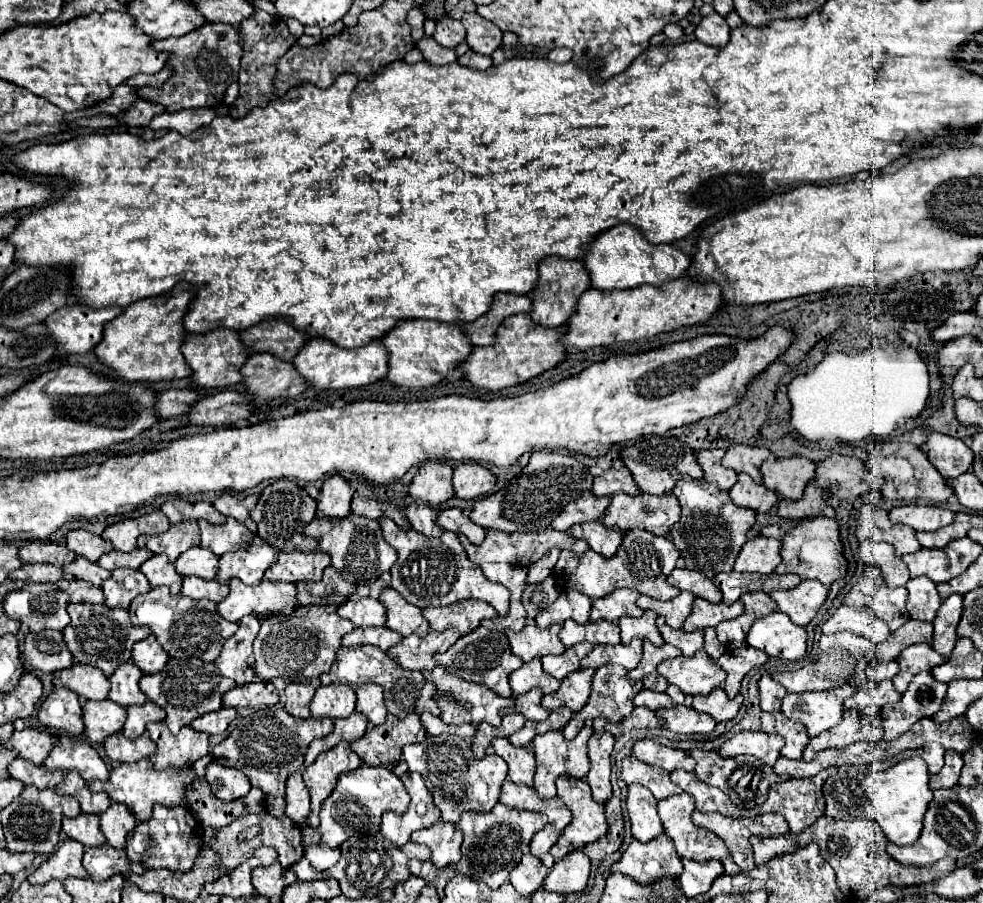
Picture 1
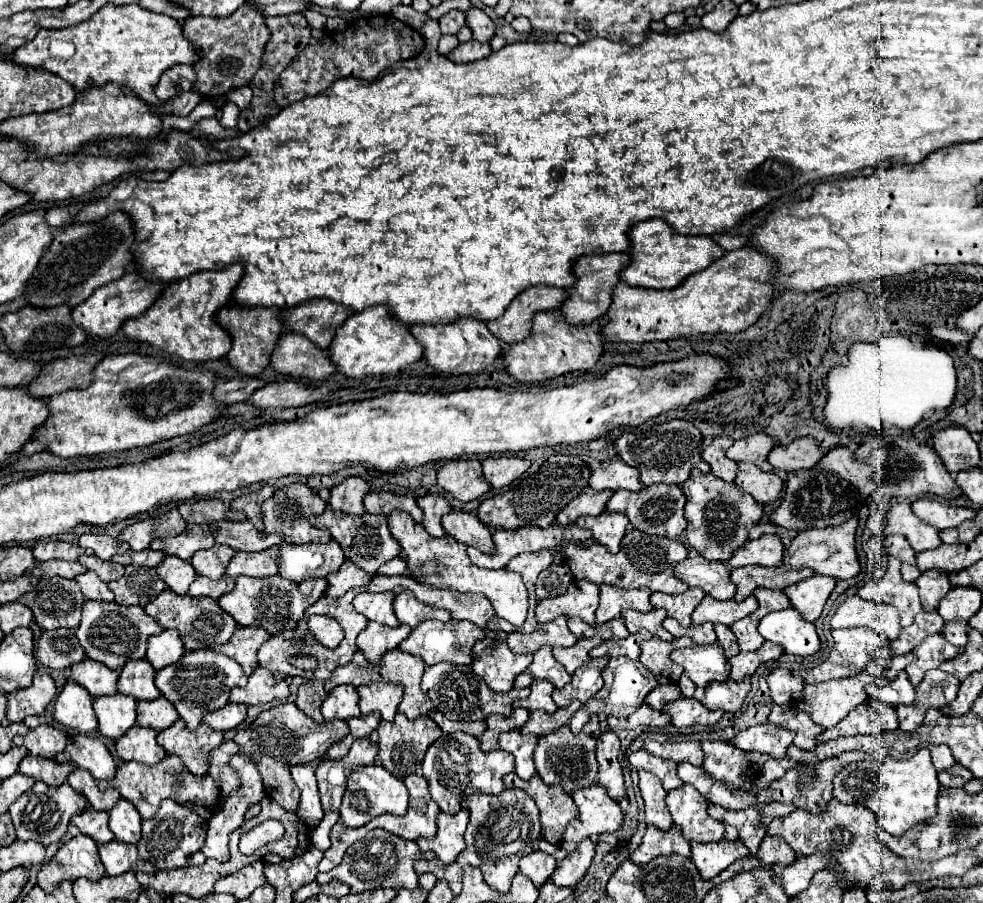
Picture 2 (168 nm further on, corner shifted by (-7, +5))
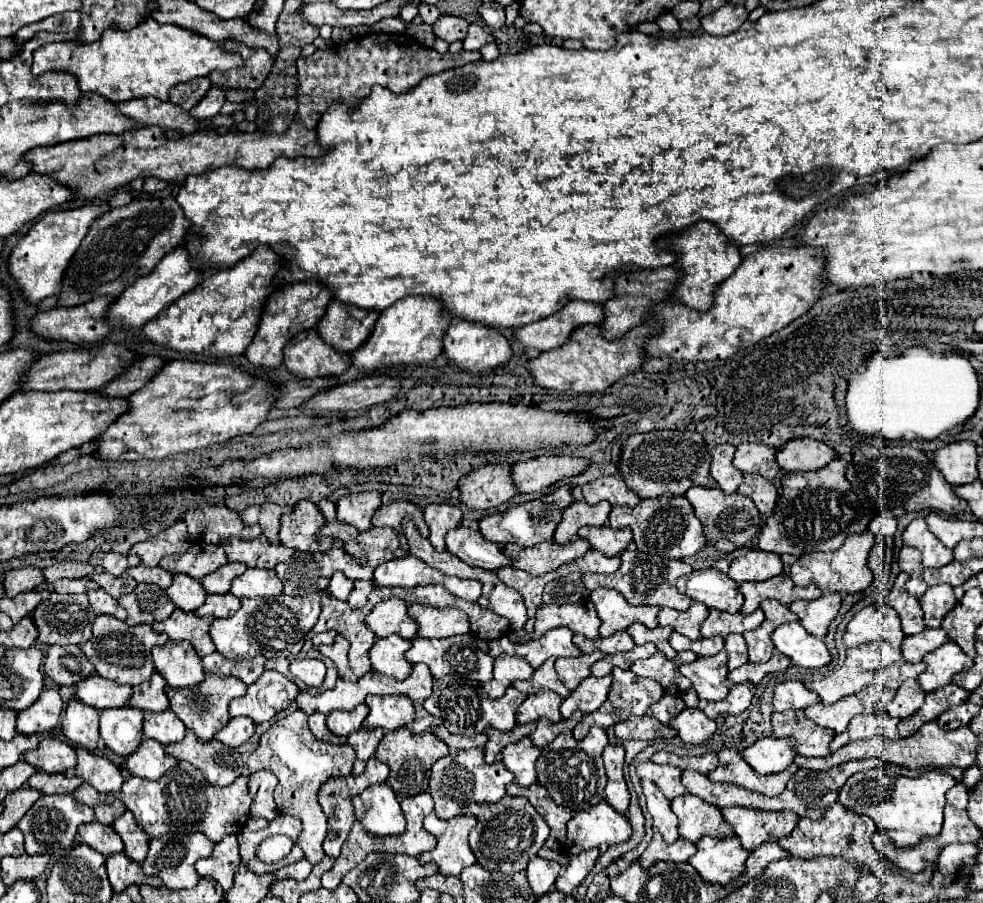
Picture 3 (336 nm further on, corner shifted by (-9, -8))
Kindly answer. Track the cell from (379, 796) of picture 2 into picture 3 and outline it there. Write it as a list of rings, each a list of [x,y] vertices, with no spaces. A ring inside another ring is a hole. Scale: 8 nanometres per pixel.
[[[386,783],[368,787],[352,799],[356,821],[376,835],[400,835],[406,829],[406,819],[394,791]]]

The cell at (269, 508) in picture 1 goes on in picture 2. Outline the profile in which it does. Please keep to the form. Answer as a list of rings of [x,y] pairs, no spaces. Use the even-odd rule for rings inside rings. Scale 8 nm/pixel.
[[[288,484],[284,488],[280,488],[272,498],[268,498],[264,502],[264,524],[266,524],[266,532],[268,534],[284,534],[286,542],[292,544],[308,544],[308,542],[328,542],[330,540],[330,532],[328,530],[320,530],[314,528],[310,524],[310,516],[312,514],[320,514],[324,512],[326,502],[306,484]]]

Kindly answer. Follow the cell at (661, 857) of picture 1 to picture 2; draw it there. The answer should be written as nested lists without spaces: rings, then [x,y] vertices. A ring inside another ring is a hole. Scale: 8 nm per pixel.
[[[648,826],[642,844],[632,852],[630,860],[634,864],[646,864],[660,854],[690,856],[690,842],[682,836],[680,826],[672,826],[668,832],[662,832],[656,826]]]

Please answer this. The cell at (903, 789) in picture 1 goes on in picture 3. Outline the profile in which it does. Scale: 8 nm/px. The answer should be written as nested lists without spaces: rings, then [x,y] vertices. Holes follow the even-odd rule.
[[[878,767],[852,775],[842,787],[838,801],[854,813],[872,817],[874,823],[884,829],[898,847],[910,847],[920,843],[926,835],[938,835],[942,829],[942,809],[946,803],[944,795],[954,785],[956,779],[940,769],[926,771],[918,777],[900,777]]]

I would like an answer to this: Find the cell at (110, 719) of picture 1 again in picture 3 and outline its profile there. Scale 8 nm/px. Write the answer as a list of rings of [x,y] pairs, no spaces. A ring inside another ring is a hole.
[[[118,707],[100,711],[100,735],[110,751],[128,757],[142,741],[144,713],[136,707]]]

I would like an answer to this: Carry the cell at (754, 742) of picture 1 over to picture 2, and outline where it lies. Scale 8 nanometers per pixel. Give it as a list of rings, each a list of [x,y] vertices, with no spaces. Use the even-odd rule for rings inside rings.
[[[762,724],[740,732],[732,740],[732,744],[736,744],[736,748],[740,750],[762,752],[762,754],[770,754],[772,758],[780,758],[786,756],[786,748],[792,744],[792,740],[794,740],[792,730],[774,724]]]

